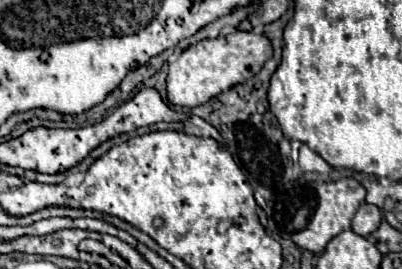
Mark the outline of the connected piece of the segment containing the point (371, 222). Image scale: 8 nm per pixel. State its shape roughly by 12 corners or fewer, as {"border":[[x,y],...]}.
{"border":[[361,204],[351,230],[369,236],[379,228],[381,212],[373,204]]}

